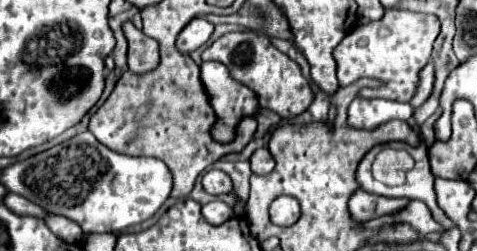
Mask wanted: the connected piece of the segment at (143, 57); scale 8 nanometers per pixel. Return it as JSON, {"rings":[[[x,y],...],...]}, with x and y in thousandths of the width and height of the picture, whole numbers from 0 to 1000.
{"rings":[[[275,84],[258,92],[258,131],[270,163],[270,283],[300,291],[321,283],[333,251],[333,179],[317,147],[300,139]]]}

